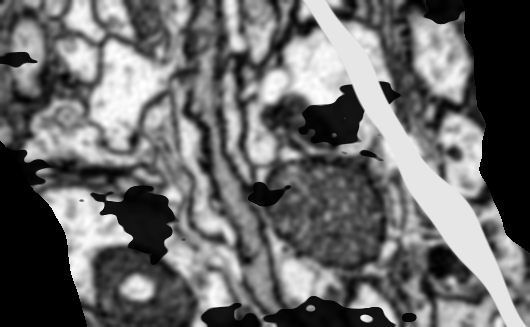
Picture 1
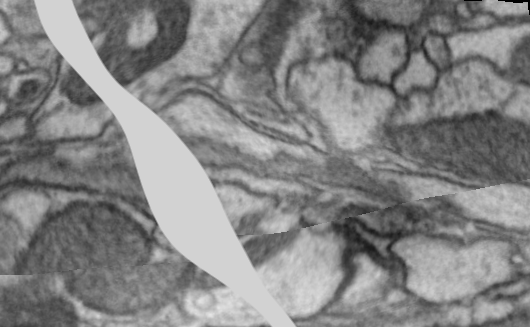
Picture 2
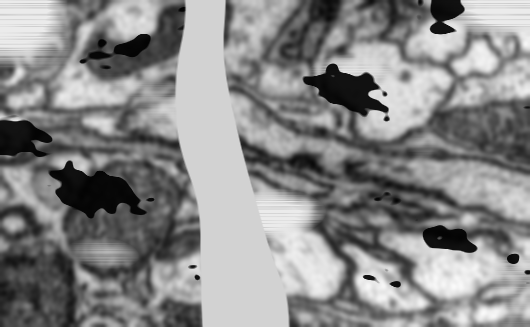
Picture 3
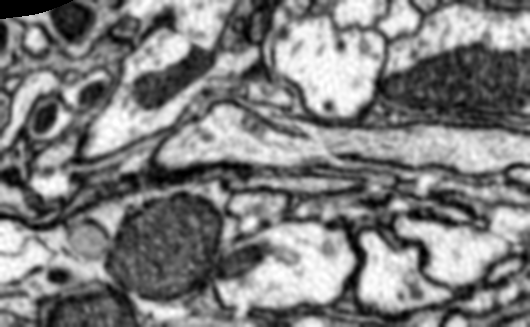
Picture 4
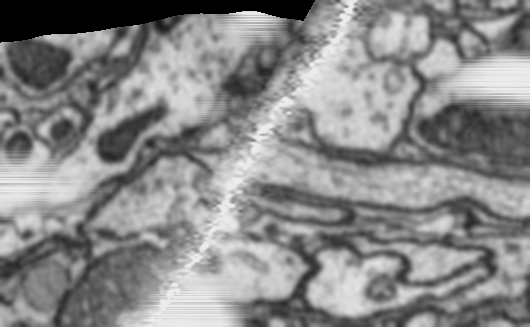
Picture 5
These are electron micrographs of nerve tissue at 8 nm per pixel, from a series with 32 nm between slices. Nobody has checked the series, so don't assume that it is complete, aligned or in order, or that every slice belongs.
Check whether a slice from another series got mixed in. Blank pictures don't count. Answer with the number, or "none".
none

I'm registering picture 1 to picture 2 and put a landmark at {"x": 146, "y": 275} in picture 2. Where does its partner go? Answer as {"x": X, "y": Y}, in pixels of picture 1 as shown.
{"x": 341, "y": 196}

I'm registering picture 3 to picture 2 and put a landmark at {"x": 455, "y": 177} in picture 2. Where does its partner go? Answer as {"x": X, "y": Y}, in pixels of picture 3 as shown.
{"x": 503, "y": 159}

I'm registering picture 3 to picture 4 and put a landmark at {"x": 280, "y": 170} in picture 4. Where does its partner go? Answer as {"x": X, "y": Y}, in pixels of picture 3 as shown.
{"x": 276, "y": 164}

